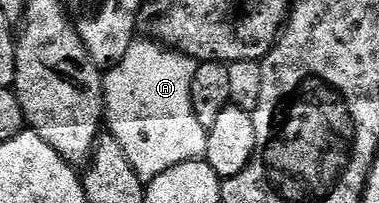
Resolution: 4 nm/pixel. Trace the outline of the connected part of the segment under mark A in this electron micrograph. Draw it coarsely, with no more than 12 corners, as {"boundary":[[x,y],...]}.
{"boundary":[[131,43],[106,69],[109,135],[149,182],[200,159],[196,61]]}

